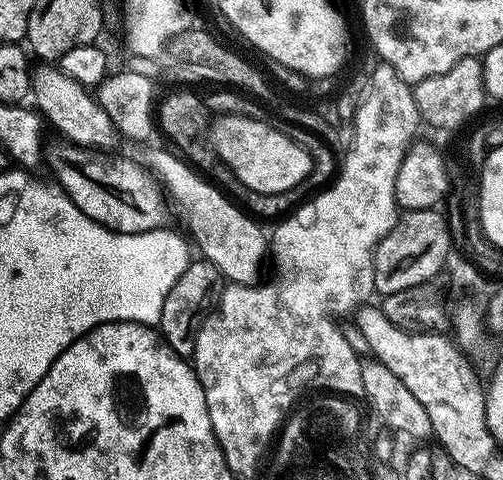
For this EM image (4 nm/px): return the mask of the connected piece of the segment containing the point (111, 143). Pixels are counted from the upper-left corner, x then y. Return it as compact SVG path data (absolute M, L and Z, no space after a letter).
M54 67L42 73L35 72L31 78L31 96L39 114L49 124L51 122L55 129L67 138L65 139L67 142L87 149L97 149L103 153L113 152L114 146L120 142L112 117L104 113L97 98L81 83L68 77L59 68Z

